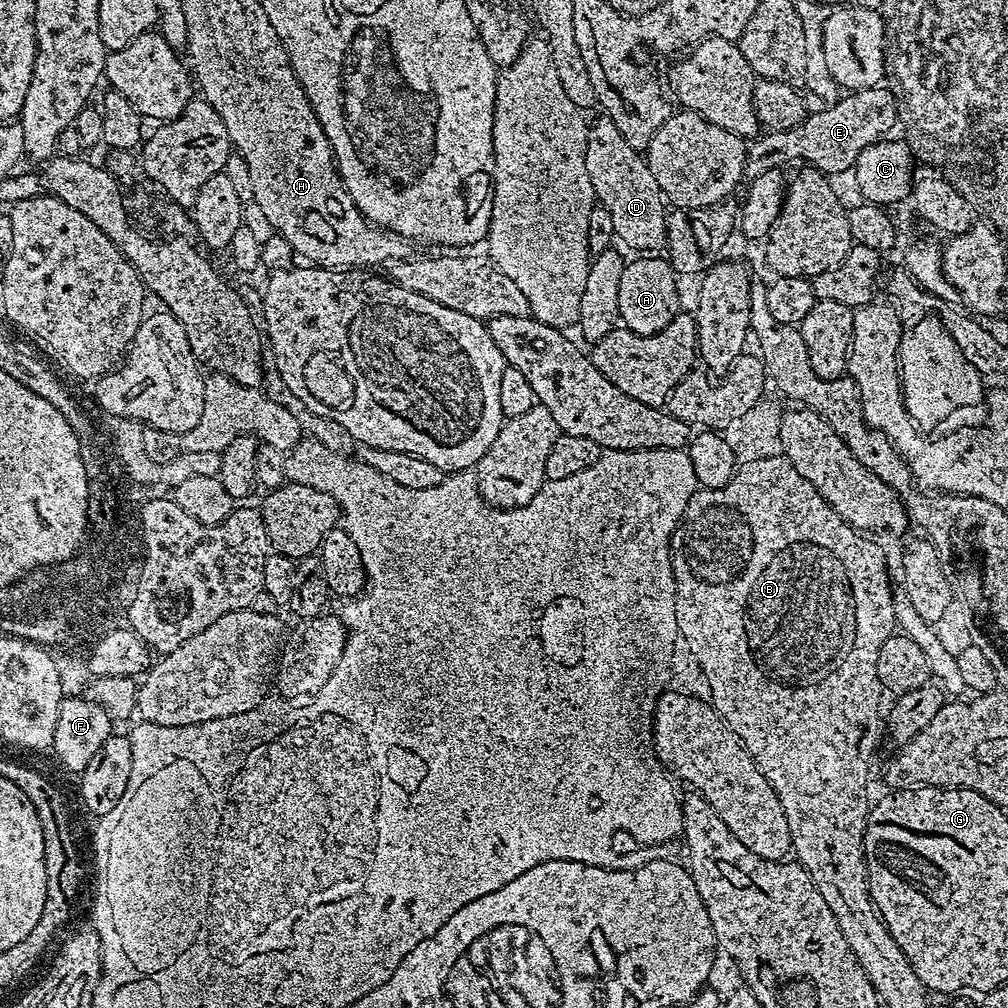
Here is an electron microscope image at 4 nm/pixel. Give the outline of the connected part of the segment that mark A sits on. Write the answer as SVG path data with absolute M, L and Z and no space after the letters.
M640 254L629 259L622 270L622 283L618 289L618 310L620 324L634 334L649 336L658 334L681 311L680 288L676 285L678 274L667 259L656 254Z

